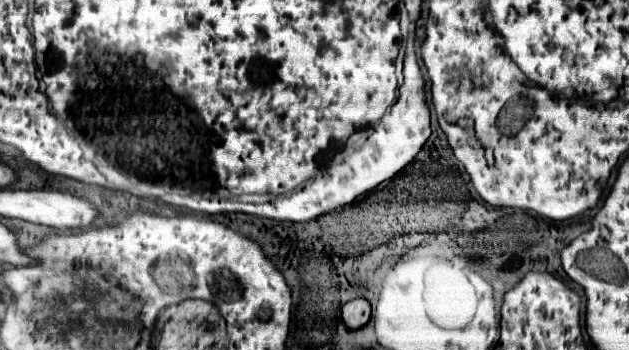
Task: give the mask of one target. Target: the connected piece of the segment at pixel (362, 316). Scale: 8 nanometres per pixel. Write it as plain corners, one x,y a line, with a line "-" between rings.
365,298
349,300
349,302
343,304
343,308
341,308
341,318
343,318
345,326
351,328
351,330
363,328
363,326
369,322
369,316
371,316
371,304
369,304
369,300
365,300

